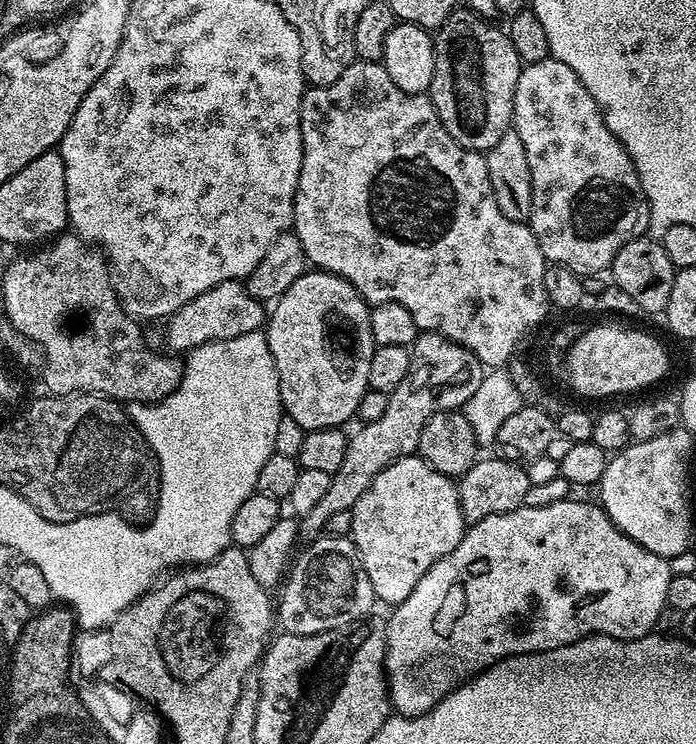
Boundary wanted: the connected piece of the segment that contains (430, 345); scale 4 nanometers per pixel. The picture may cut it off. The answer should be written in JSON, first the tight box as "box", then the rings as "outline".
{"box":[302,331,485,534],"outline":[[[421,331],[410,346],[410,370],[406,374],[406,378],[402,378],[402,383],[393,392],[388,393],[386,414],[382,414],[382,418],[369,424],[360,424],[357,427],[357,432],[354,434],[352,432],[348,436],[348,445],[346,446],[346,454],[343,455],[342,466],[338,467],[338,470],[332,474],[326,495],[315,504],[314,510],[310,510],[302,517],[303,531],[305,533],[316,532],[312,534],[323,533],[330,517],[340,513],[341,510],[353,508],[358,502],[358,498],[362,498],[362,494],[366,494],[366,490],[374,482],[374,478],[379,472],[386,470],[394,461],[400,460],[403,456],[413,455],[419,449],[420,435],[426,422],[430,422],[430,418],[439,412],[463,409],[470,396],[482,385],[485,375],[484,364],[473,352],[463,348],[458,342],[446,338],[440,332]]]}

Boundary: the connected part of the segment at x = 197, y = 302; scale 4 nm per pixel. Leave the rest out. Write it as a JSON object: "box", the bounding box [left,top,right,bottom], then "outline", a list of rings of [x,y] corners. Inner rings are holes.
{"box":[168,280,266,354],"outline":[[[227,280],[190,302],[186,302],[177,312],[172,313],[168,324],[168,344],[173,353],[184,354],[193,348],[202,346],[210,340],[229,340],[242,334],[259,332],[266,324],[265,305],[248,293],[241,281]]]}

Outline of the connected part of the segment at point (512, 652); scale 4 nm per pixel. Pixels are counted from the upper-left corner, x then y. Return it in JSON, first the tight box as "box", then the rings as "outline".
{"box":[384,498,673,716],"outline":[[[569,498],[562,502],[554,502],[550,506],[537,508],[515,508],[513,512],[498,514],[490,518],[482,518],[482,522],[471,525],[464,536],[454,546],[450,554],[446,554],[429,572],[414,586],[410,598],[391,609],[392,621],[387,621],[388,648],[384,652],[384,670],[388,682],[390,704],[399,715],[421,716],[432,711],[443,696],[453,688],[459,688],[465,680],[492,667],[497,660],[507,660],[509,656],[521,656],[527,652],[545,652],[555,650],[567,644],[573,644],[586,636],[613,636],[619,640],[637,640],[639,636],[647,636],[657,627],[657,620],[666,605],[666,586],[670,586],[673,571],[669,561],[663,556],[646,550],[638,542],[616,529],[616,524],[604,513],[599,503],[587,504],[584,500]]]}

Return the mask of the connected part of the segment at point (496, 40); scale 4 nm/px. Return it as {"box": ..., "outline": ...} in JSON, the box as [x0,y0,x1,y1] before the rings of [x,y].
{"box":[430,7,522,154],"outline":[[[457,7],[440,23],[439,31],[435,33],[434,43],[436,57],[434,58],[434,78],[430,89],[430,99],[436,107],[440,125],[463,148],[481,154],[502,138],[502,134],[509,131],[512,120],[512,107],[516,104],[516,87],[520,84],[520,68],[522,62],[518,58],[518,50],[510,42],[507,31],[490,20],[483,20],[470,9]]]}

